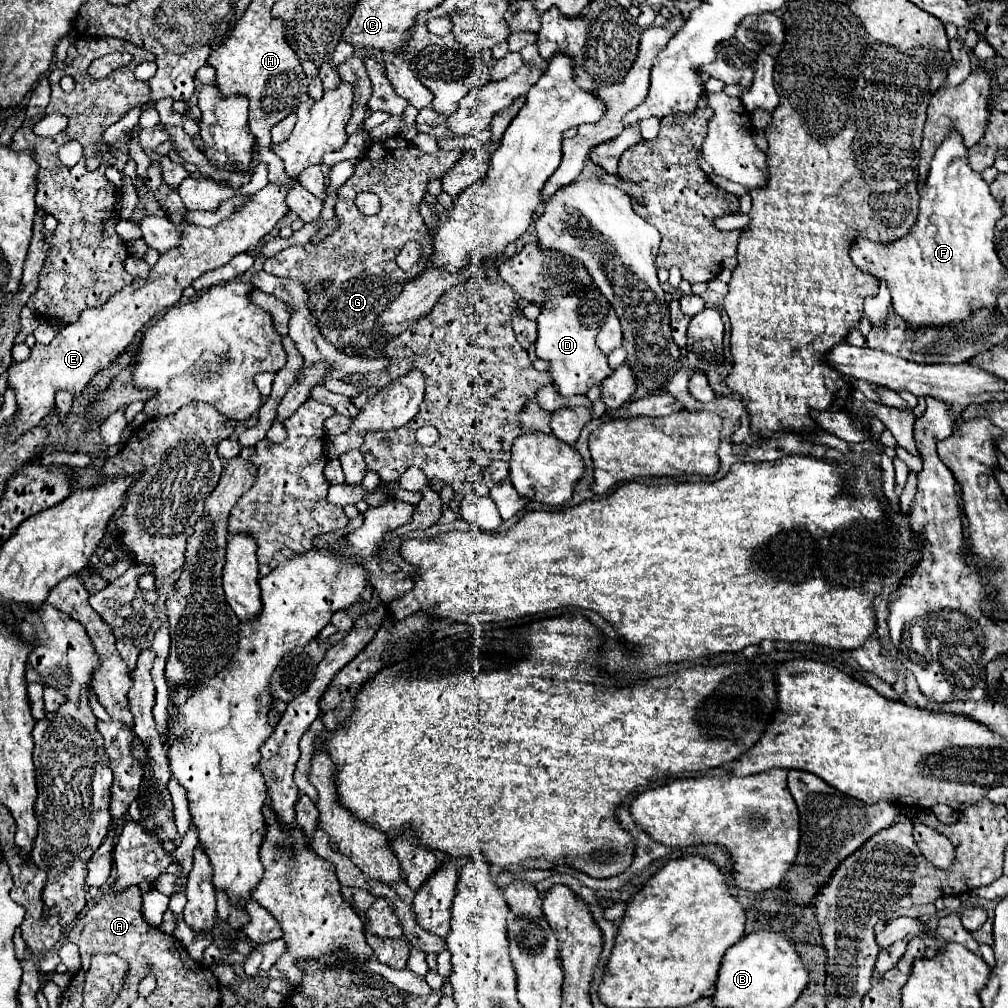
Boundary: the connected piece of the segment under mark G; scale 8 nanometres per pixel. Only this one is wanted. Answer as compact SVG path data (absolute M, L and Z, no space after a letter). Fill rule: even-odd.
M400 134L372 142L358 160L352 178L338 190L336 230L318 244L290 246L264 262L266 272L294 278L308 286L308 306L312 306L312 316L320 326L320 334L330 338L338 350L344 350L344 346L364 346L364 354L356 356L380 356L386 344L380 342L380 346L372 346L372 342L368 342L368 334L378 326L378 314L400 294L406 282L427 267L433 252L432 232L420 216L420 202L428 194L428 182L442 178L462 154L462 150L444 148L426 154L414 142L400 138ZM358 192L378 194L382 208L376 216L366 216L356 208L354 198ZM408 240L420 242L424 256L412 270L403 271L396 264L396 256Z

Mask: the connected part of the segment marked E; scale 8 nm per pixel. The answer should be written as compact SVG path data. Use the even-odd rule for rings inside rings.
M268 184L256 192L244 206L236 208L230 218L222 220L214 228L186 224L182 230L182 242L174 250L162 252L160 260L152 266L148 278L134 278L132 284L124 286L118 294L108 298L104 306L84 310L78 322L64 326L50 344L36 344L32 356L24 362L10 366L8 384L16 390L16 402L20 406L16 422L10 426L10 436L20 434L38 426L54 408L54 396L58 390L80 394L96 372L106 368L120 352L124 352L136 338L136 334L162 310L172 308L182 292L208 270L224 266L236 254L250 252L258 242L272 232L280 218L286 216L286 186Z

